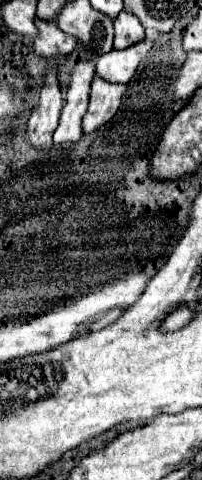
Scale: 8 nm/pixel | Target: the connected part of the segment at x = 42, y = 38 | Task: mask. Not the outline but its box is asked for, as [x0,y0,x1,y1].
[33,19,77,59]

